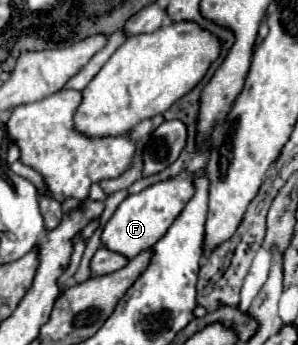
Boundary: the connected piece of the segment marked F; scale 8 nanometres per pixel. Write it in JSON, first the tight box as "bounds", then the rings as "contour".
{"bounds":[102,172,194,260],"contour":[[[186,172],[182,178],[168,178],[162,182],[156,182],[152,186],[148,186],[146,190],[128,196],[118,206],[118,210],[114,212],[110,222],[106,224],[106,228],[102,232],[102,244],[108,250],[118,252],[118,254],[126,256],[128,260],[132,260],[142,250],[152,248],[166,234],[170,224],[176,220],[176,216],[182,212],[182,208],[186,206],[186,202],[192,196],[194,196],[194,174],[192,172]]]}

